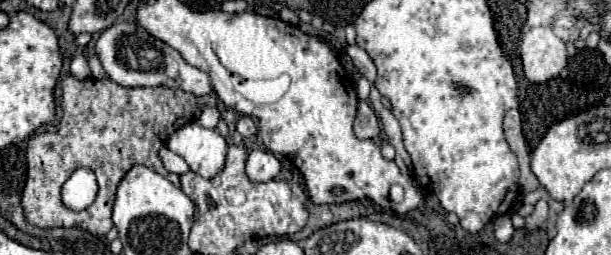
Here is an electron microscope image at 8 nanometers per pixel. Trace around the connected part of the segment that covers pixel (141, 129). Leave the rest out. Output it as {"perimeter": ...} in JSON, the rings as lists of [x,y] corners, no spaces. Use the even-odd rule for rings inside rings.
{"perimeter":[[[72,75],[62,77],[60,89],[62,89],[62,103],[60,103],[62,119],[60,119],[58,131],[56,133],[34,133],[28,141],[28,153],[26,153],[28,177],[26,177],[22,197],[20,197],[20,205],[24,209],[26,221],[32,223],[34,227],[42,227],[42,229],[44,227],[82,227],[82,229],[90,231],[92,235],[106,235],[114,227],[112,205],[114,205],[114,197],[116,197],[116,187],[118,187],[120,179],[126,175],[126,171],[134,165],[144,165],[144,167],[166,177],[168,171],[164,169],[164,165],[158,157],[158,151],[162,145],[166,145],[168,133],[194,121],[200,105],[216,105],[214,93],[196,97],[192,93],[184,93],[180,89],[168,89],[168,87],[128,89],[128,87],[122,87],[114,81],[110,81],[110,79],[78,81]],[[78,167],[90,167],[96,173],[98,185],[100,185],[94,205],[80,213],[66,209],[60,201],[60,187],[72,175],[72,171]]]}

